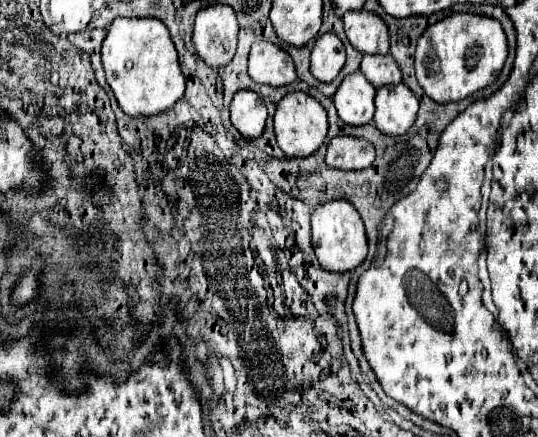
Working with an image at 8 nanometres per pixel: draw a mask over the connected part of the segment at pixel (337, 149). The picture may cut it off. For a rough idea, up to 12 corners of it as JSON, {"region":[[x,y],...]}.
{"region":[[360,137],[328,143],[326,163],[334,169],[366,169],[374,147]]}

